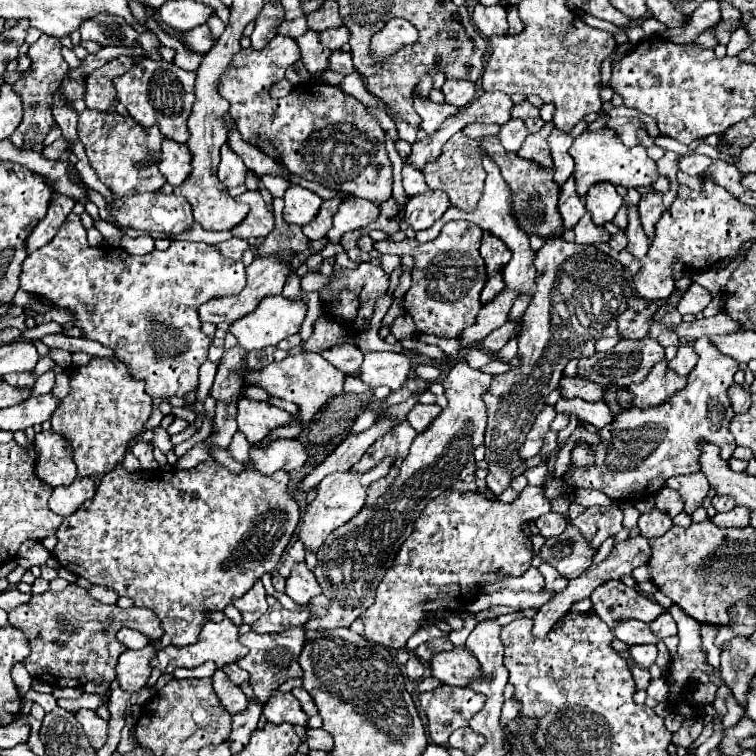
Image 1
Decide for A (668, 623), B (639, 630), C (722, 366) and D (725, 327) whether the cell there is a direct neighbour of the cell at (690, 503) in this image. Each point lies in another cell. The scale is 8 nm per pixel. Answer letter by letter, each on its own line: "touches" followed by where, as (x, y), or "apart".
A: apart
B: apart
C: touches (679, 475)
D: apart

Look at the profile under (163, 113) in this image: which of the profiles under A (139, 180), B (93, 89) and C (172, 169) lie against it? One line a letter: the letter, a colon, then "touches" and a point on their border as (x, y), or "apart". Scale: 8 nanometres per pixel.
A: touches (145, 125)
B: touches (118, 76)
C: touches (174, 140)

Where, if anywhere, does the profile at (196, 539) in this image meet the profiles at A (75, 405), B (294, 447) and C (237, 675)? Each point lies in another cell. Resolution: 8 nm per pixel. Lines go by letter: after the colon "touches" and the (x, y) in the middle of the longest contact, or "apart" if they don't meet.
A: touches (112, 470)
B: touches (271, 474)
C: apart

